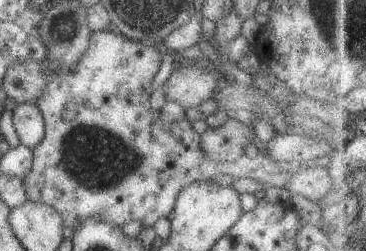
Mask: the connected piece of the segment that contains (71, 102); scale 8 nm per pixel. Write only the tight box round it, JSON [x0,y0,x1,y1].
[23,31,268,230]

